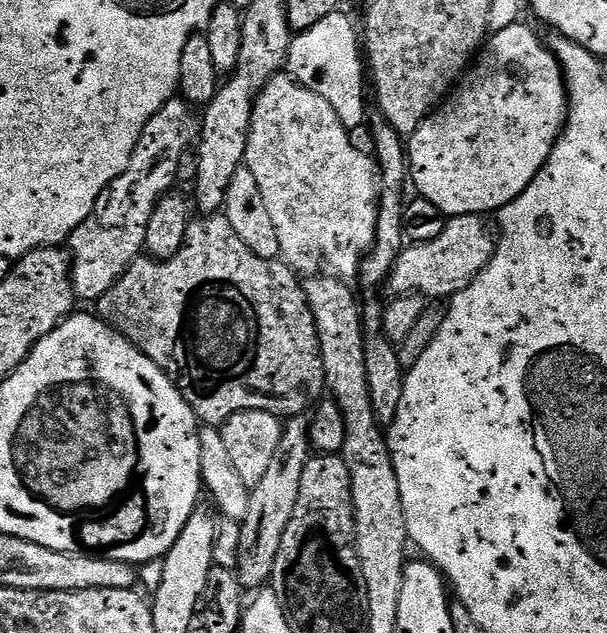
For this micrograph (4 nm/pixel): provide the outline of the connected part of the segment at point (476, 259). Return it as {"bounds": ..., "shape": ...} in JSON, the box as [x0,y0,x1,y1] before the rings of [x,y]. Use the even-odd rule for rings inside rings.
{"bounds":[387,214,497,300],"shape":[[[464,214],[449,218],[443,232],[430,242],[414,242],[406,245],[397,258],[387,279],[387,290],[393,296],[420,294],[429,300],[449,300],[487,268],[497,251],[495,230],[488,226],[480,214]]]}

